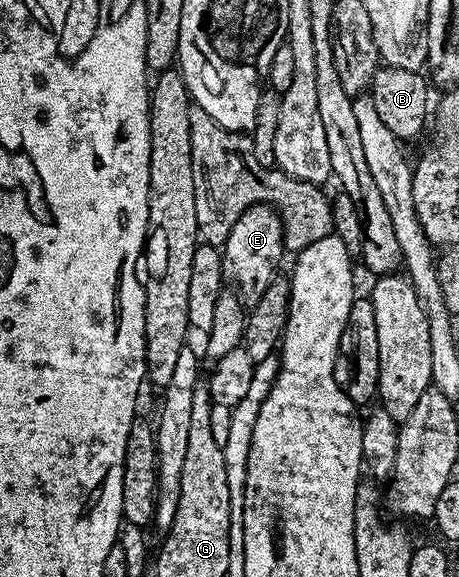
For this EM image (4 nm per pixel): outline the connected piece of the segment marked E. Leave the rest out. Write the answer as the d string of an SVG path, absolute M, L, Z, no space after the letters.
M267 203L250 205L241 215L241 219L233 225L233 231L227 236L227 244L222 246L221 252L225 262L225 273L228 278L239 281L237 289L248 302L254 303L261 299L261 295L269 287L269 283L275 280L277 270L275 264L282 259L285 254L283 244L283 223L284 218L278 212L274 213L272 206Z

